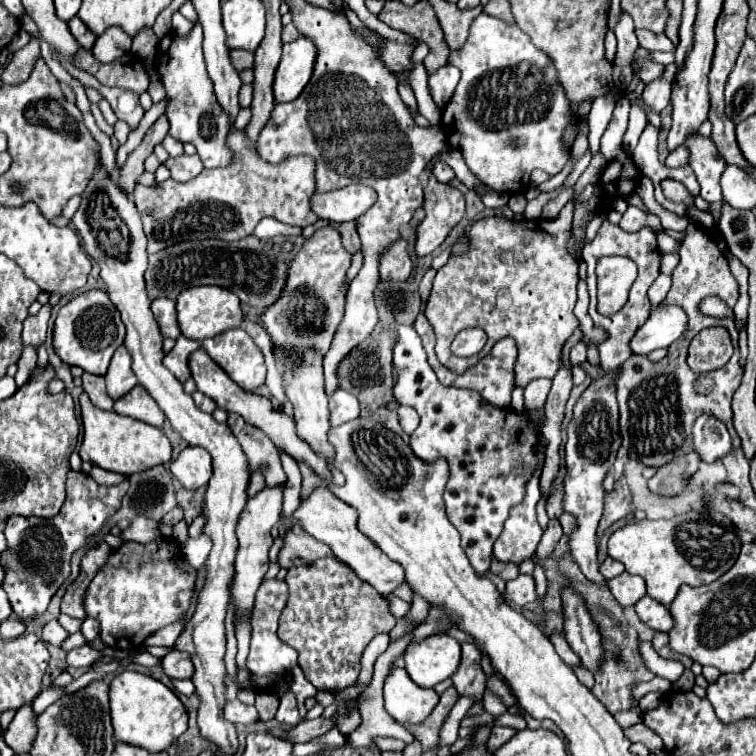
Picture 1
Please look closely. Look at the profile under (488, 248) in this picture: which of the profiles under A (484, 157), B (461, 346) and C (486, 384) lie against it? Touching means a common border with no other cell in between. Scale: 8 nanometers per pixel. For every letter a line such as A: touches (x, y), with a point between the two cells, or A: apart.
A: apart
B: touches (460, 331)
C: touches (479, 360)

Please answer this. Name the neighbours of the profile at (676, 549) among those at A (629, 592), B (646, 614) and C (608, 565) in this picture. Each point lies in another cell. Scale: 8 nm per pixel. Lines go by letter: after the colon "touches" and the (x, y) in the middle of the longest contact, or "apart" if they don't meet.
A: touches (641, 577)
B: touches (657, 600)
C: touches (618, 560)

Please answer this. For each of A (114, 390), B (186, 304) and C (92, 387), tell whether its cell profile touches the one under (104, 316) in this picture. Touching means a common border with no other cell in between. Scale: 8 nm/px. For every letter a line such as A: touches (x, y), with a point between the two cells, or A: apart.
A: touches (111, 358)
B: apart
C: touches (94, 373)

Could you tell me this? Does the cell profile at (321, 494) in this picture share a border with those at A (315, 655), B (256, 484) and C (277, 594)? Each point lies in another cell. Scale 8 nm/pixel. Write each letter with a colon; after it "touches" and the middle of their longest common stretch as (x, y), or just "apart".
A: touches (359, 577)
B: apart
C: apart

